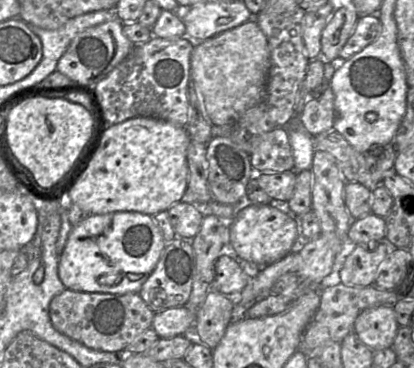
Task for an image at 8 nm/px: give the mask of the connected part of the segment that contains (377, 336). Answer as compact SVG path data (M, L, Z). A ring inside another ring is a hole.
M391 306L364 310L355 320L353 332L372 351L392 348L398 328Z

